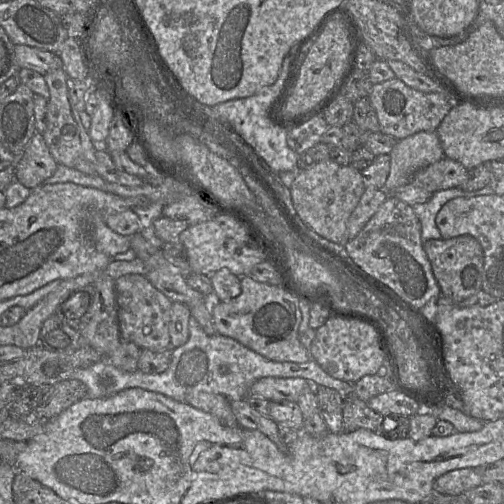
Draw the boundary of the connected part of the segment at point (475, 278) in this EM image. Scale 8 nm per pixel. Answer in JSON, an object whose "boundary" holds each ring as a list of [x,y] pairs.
{"boundary":[[[471,235],[450,239],[430,239],[424,242],[424,251],[430,261],[441,295],[453,303],[460,303],[482,289],[484,252],[479,241]]]}

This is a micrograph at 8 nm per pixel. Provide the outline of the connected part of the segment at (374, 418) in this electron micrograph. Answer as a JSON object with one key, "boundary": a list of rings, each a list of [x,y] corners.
{"boundary":[[[355,394],[345,395],[343,402],[343,431],[352,432],[359,428],[380,432],[383,415],[372,410],[367,402]]]}

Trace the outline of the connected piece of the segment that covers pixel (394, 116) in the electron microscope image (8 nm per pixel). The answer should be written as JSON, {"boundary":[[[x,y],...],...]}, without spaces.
{"boundary":[[[397,77],[374,84],[368,97],[377,114],[380,131],[397,140],[420,131],[436,132],[444,117],[455,105],[443,90],[440,92],[421,92],[406,85]]]}

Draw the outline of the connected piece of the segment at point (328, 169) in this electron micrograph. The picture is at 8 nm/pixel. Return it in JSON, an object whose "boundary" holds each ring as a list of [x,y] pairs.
{"boundary":[[[328,159],[299,170],[290,192],[294,209],[301,221],[323,238],[346,245],[347,222],[365,191],[361,171],[351,165],[342,166]]]}

